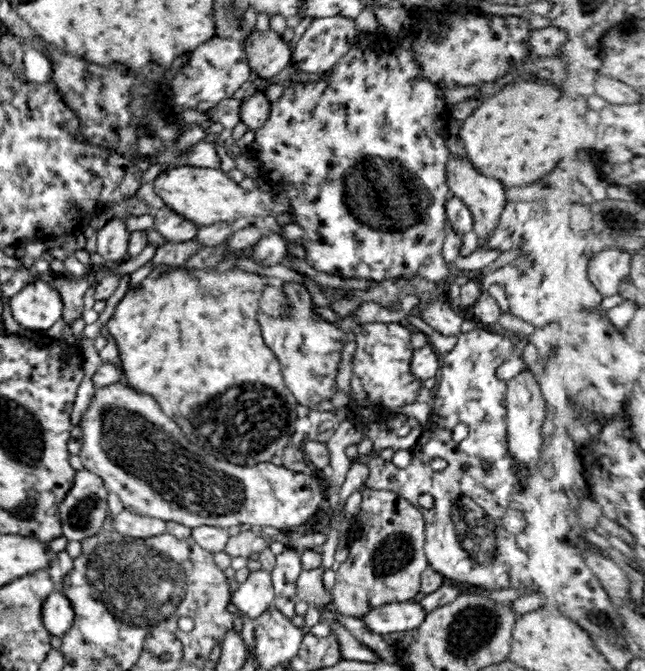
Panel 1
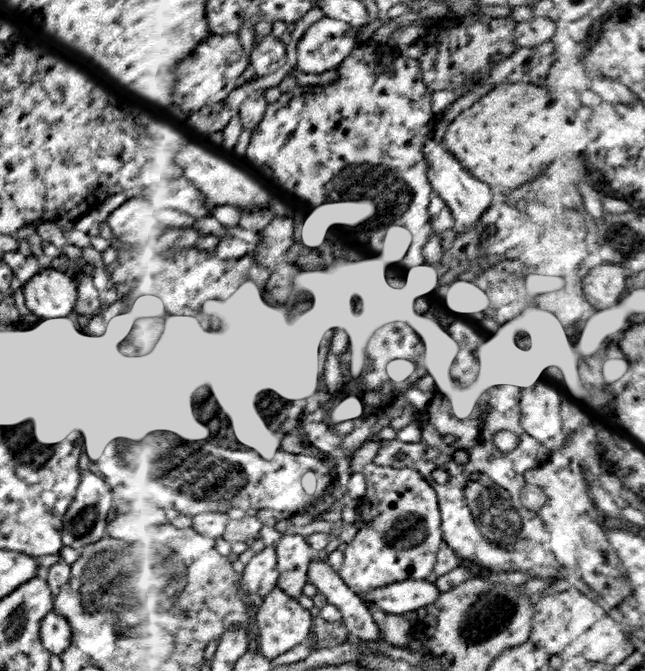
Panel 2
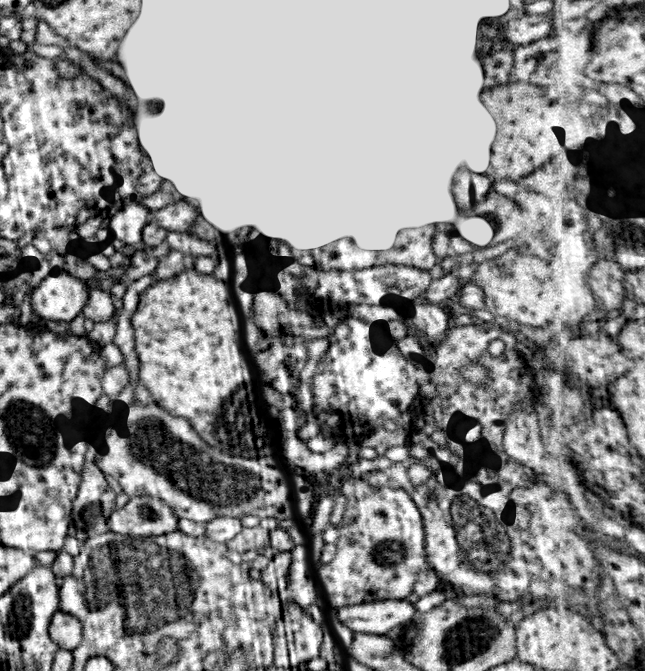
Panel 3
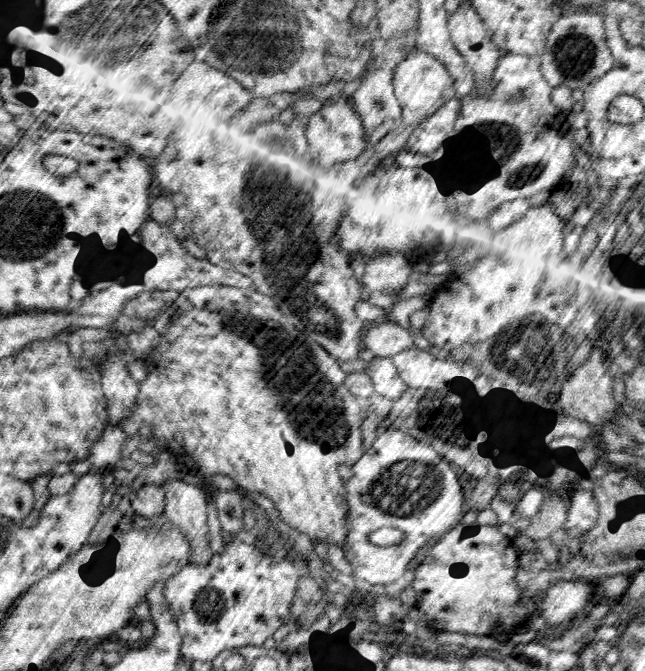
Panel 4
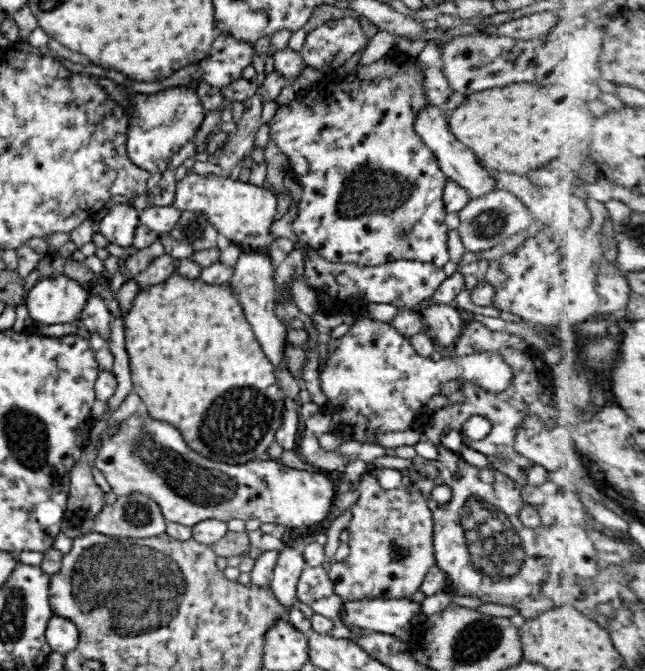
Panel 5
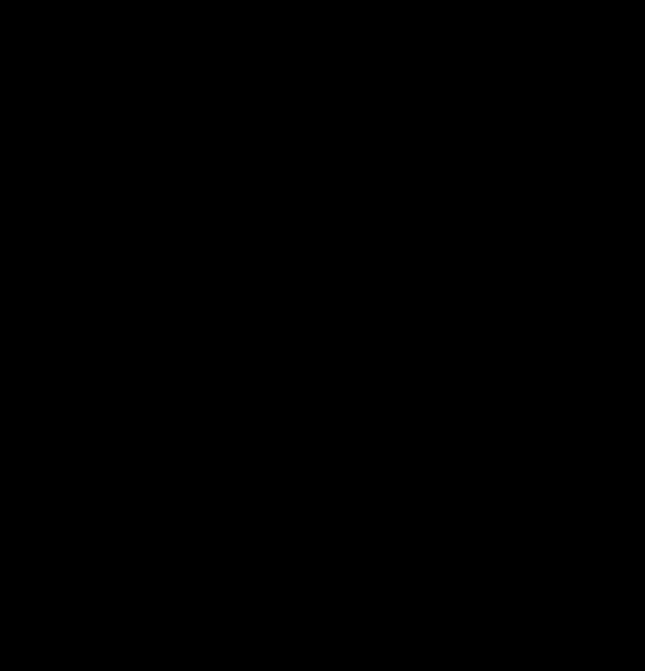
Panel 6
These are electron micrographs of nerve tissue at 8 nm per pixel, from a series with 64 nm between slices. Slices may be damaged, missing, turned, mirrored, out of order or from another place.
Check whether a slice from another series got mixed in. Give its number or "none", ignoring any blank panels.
4

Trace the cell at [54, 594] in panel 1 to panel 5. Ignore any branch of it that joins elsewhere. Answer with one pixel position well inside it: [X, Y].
[61, 636]

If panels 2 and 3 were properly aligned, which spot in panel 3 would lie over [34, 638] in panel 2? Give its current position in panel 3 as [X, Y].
[40, 631]

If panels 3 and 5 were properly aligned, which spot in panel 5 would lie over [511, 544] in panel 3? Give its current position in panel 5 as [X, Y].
[520, 542]

